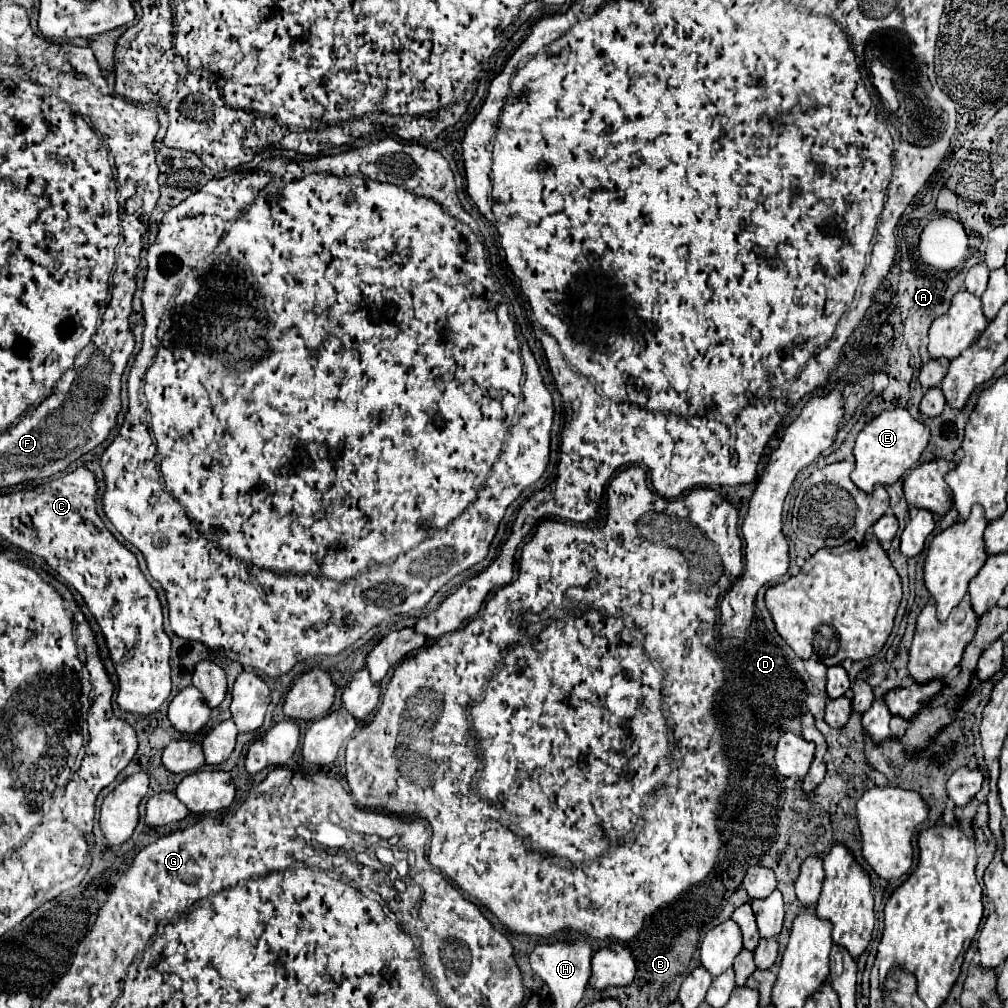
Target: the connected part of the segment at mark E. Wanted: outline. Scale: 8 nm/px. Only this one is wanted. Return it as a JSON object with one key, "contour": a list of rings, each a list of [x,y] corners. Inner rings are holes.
{"contour":[[[893,408],[883,412],[879,418],[871,420],[857,436],[855,442],[855,470],[851,472],[851,480],[863,490],[873,492],[875,484],[895,484],[907,470],[911,470],[921,452],[929,444],[929,428],[921,422],[917,422],[909,410],[905,408]]]}

